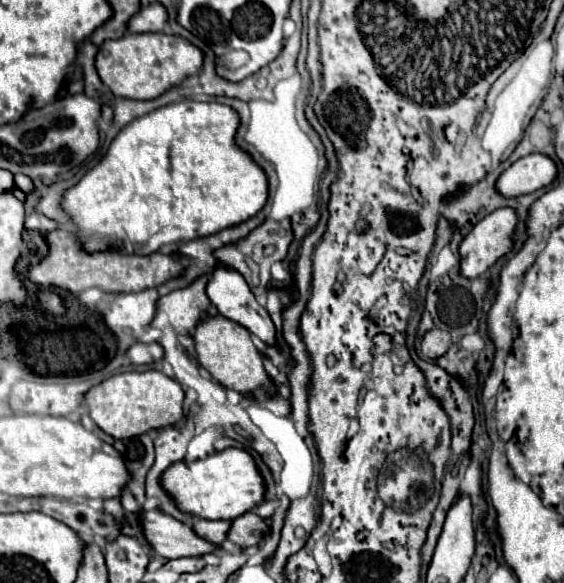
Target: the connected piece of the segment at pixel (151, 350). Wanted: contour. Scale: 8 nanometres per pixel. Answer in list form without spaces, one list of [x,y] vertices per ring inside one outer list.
[[[135,343],[129,351],[127,351],[129,359],[135,365],[145,365],[145,363],[157,363],[163,359],[163,349],[157,343]]]

